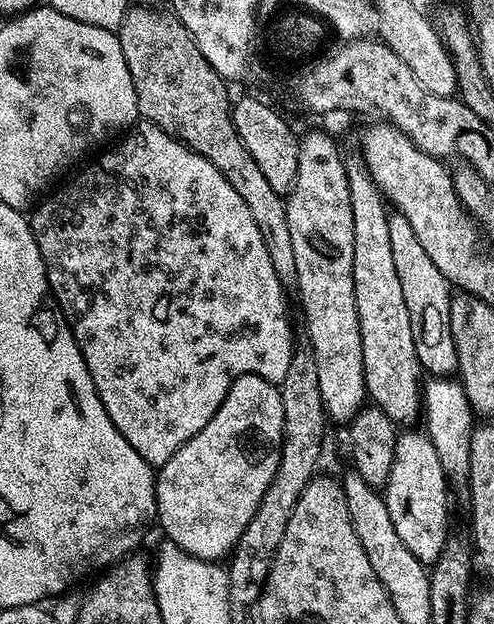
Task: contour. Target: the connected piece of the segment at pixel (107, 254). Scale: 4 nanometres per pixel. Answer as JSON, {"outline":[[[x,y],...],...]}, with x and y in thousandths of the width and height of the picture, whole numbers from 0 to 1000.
{"outline":[[[285,199],[251,223],[245,232],[229,231],[221,245],[206,247],[156,284],[142,285],[115,309],[99,308],[63,337],[61,359],[85,409],[97,458],[146,526],[158,563],[198,627],[198,639],[206,639],[206,652],[215,652],[215,665],[223,665],[223,678],[239,684],[247,704],[255,704],[255,710],[263,710],[300,745],[322,748],[360,723],[360,716],[393,704],[425,671],[433,671],[433,659],[449,652],[449,639],[457,639],[466,620],[484,604],[512,598],[553,614],[579,607],[595,558],[595,526],[583,510],[585,471],[563,447],[563,434],[555,434],[547,402],[538,402],[538,389],[530,389],[530,370],[522,370],[522,357],[514,357],[514,345],[506,345],[506,332],[498,332],[490,313],[457,293],[457,280],[449,280],[425,255],[401,248],[316,200]]]}

